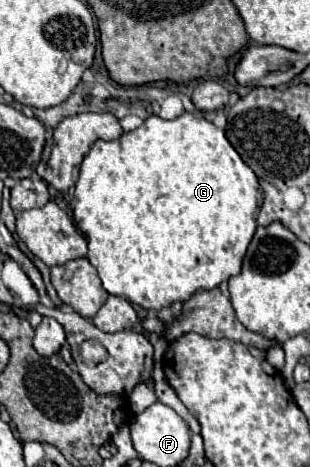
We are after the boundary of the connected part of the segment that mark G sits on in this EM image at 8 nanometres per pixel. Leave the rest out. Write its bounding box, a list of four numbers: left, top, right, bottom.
[69,112,263,310]

